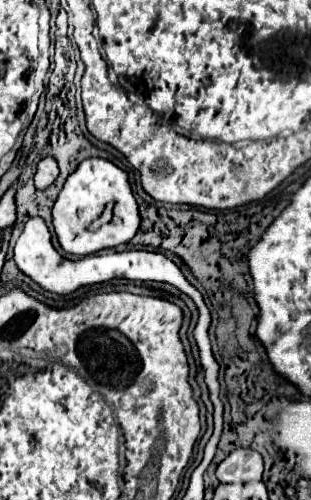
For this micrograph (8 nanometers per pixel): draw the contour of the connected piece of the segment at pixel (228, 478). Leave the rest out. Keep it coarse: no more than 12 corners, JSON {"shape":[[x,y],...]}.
{"shape":[[251,448],[233,450],[219,466],[219,482],[261,480],[263,460]]}

